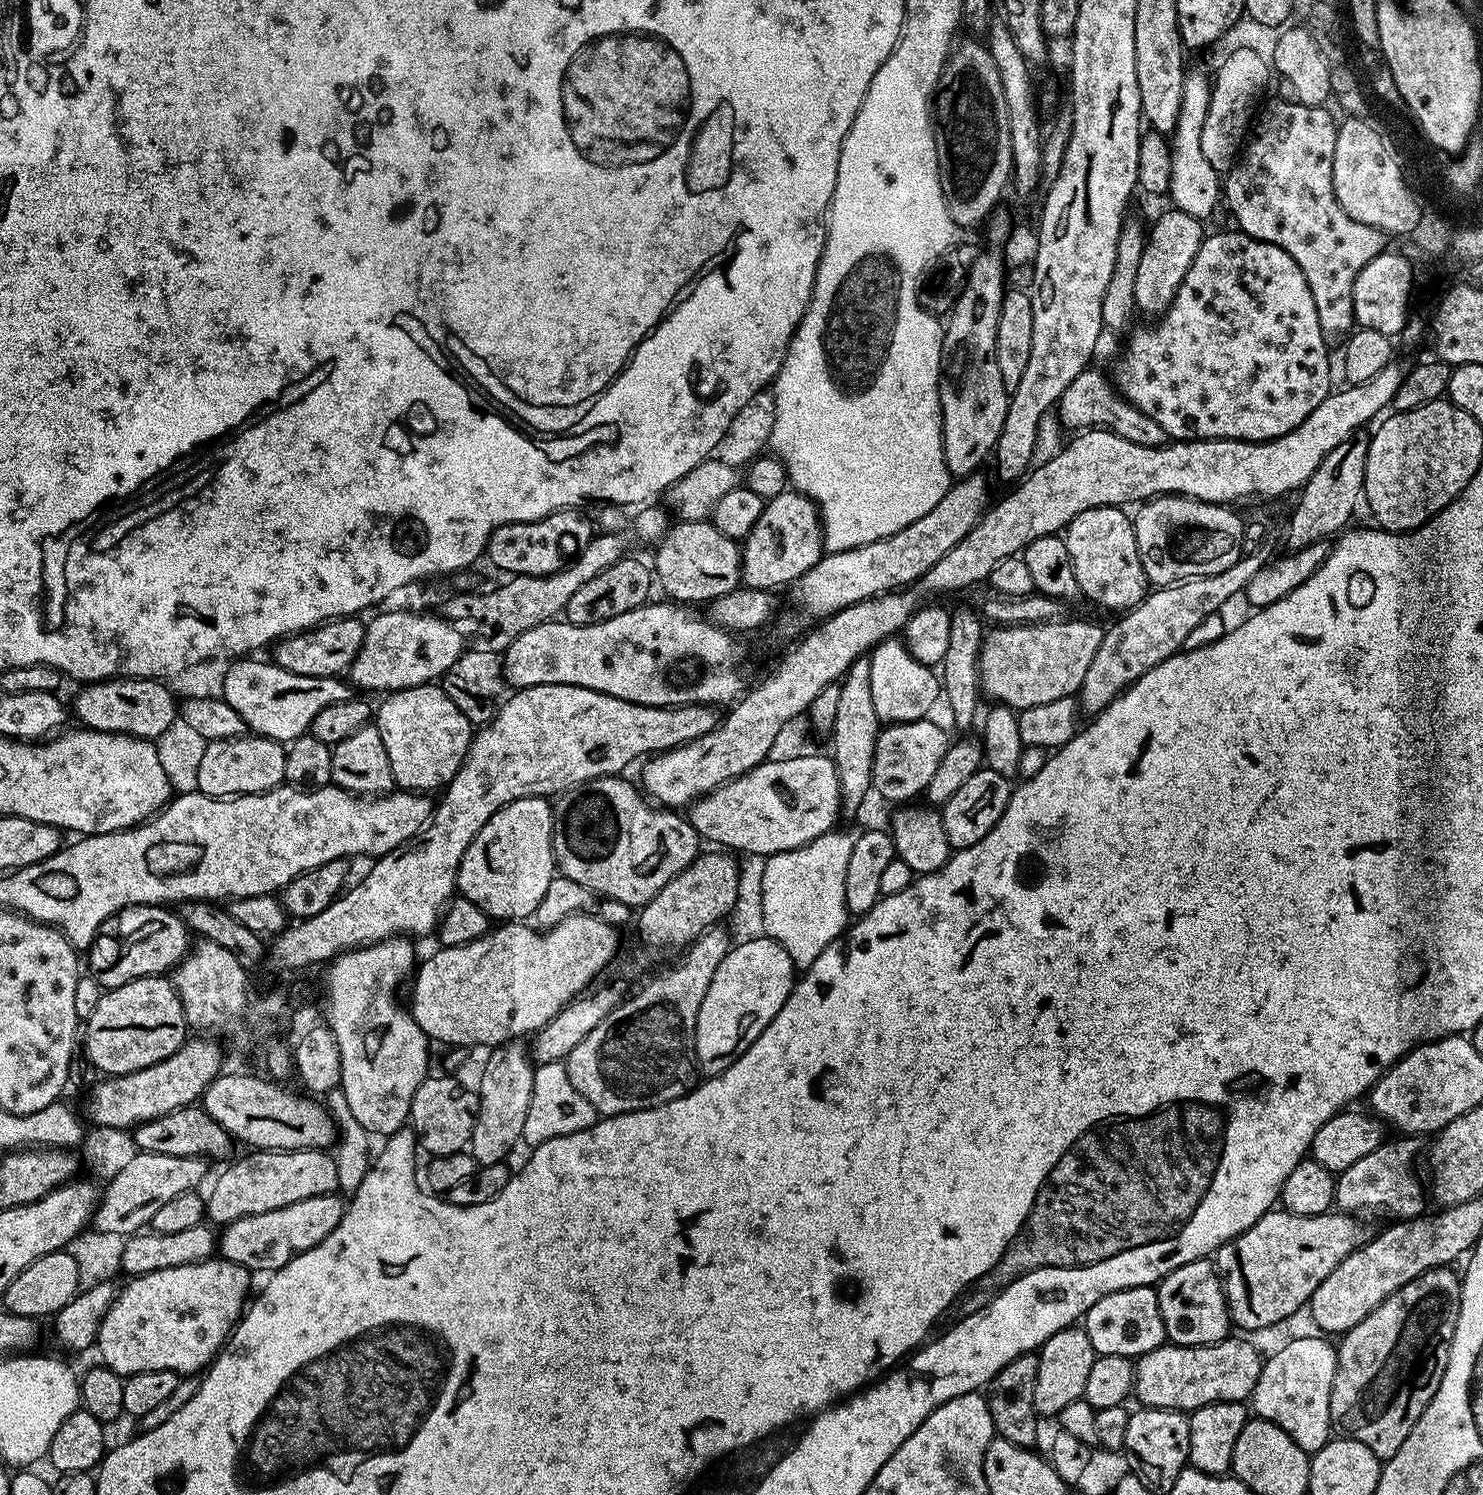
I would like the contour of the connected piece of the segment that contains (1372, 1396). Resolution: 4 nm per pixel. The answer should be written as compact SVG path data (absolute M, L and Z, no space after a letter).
M1445 1266L1442 1268L1432 1268L1429 1272L1418 1274L1418 1278L1414 1278L1410 1282L1406 1282L1406 1286L1394 1290L1394 1294L1390 1294L1386 1298L1386 1302L1382 1302L1370 1315L1362 1318L1362 1322L1358 1322L1358 1326L1354 1326L1348 1332L1343 1333L1341 1340L1344 1341L1339 1341L1336 1350L1334 1386L1330 1394L1330 1418L1332 1419L1332 1427L1341 1437L1362 1442L1362 1446L1370 1446L1370 1450L1374 1450L1374 1454L1380 1457L1381 1461L1388 1461L1402 1446L1402 1442L1406 1442L1410 1430L1414 1430L1418 1418L1422 1418L1426 1406L1432 1401L1434 1394L1438 1390L1438 1386L1442 1382L1442 1374L1448 1365L1448 1351L1452 1345L1454 1330L1458 1322L1458 1310L1460 1309L1461 1277L1457 1273L1455 1276L1452 1271L1453 1269L1451 1267Z

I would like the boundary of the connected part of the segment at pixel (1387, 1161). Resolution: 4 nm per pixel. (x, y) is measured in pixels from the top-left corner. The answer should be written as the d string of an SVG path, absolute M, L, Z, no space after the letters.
M1404 1134L1399 1137L1401 1140L1385 1139L1383 1144L1378 1145L1370 1154L1366 1154L1359 1162L1354 1162L1354 1166L1346 1166L1336 1176L1336 1199L1335 1207L1341 1212L1349 1213L1357 1218L1367 1217L1367 1212L1372 1216L1392 1216L1388 1218L1411 1218L1421 1215L1425 1211L1424 1196L1426 1200L1426 1188L1416 1177L1416 1168L1412 1163L1416 1160L1416 1155L1421 1155L1422 1144L1415 1135Z

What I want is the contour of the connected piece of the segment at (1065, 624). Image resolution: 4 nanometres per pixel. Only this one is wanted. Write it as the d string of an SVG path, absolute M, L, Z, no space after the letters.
M1068 619L1051 624L1009 624L993 627L985 635L980 647L981 693L987 699L989 696L992 702L1006 704L1013 710L1042 706L1042 702L1058 702L1058 698L1076 696L1086 678L1086 670L1090 670L1094 654L1098 654L1098 646L1102 646L1104 628L1091 624L1088 620Z

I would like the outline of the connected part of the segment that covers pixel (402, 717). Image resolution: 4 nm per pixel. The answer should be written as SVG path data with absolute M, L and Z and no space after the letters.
M435 683L404 688L400 692L390 692L383 697L384 700L374 712L374 723L378 734L382 734L382 743L386 745L386 754L390 754L390 770L392 779L401 789L432 794L437 790L448 787L454 774L462 766L462 762L468 753L468 747L472 745L474 725L446 698L444 691Z

